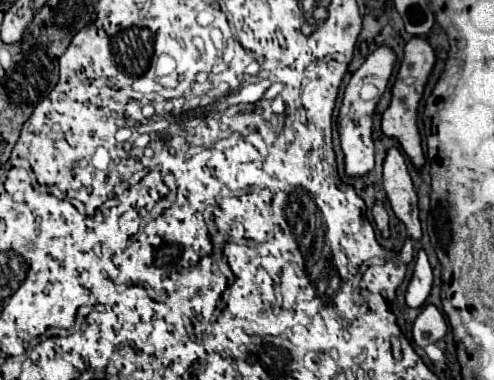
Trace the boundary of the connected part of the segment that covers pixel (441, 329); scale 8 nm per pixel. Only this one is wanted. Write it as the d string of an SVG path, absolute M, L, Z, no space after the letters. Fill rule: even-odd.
M433 303L425 305L413 323L413 339L419 347L437 343L439 339L443 339L447 335L447 331L449 331L449 325L447 325L445 315Z

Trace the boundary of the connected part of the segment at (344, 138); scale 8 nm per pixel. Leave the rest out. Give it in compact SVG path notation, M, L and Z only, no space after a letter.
M387 46L375 49L365 63L353 73L339 111L339 135L341 135L341 149L345 153L345 171L351 177L365 175L375 165L375 147L373 147L373 113L381 99L381 95L387 89L387 83L391 79L393 67L397 61L394 51Z

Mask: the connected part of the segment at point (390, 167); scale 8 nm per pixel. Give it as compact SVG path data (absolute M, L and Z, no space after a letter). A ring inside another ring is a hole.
M397 149L387 151L385 163L383 163L383 187L387 191L387 197L395 215L405 225L421 225L417 193L409 177L406 158Z

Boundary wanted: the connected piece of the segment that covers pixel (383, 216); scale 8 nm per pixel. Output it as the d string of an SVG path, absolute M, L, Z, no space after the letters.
M375 203L375 207L373 207L373 217L375 217L375 223L377 223L377 227L381 229L381 233L387 237L389 235L389 217L387 217L387 211L385 211L385 207L383 207L383 203Z

